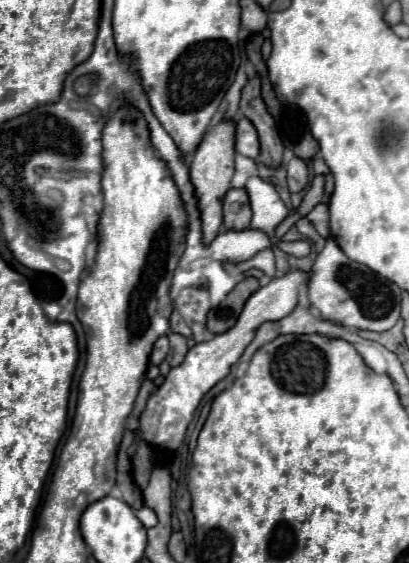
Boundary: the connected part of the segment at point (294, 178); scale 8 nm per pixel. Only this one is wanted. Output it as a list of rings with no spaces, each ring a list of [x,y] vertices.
[[[293,156],[287,162],[287,184],[289,184],[289,192],[299,192],[307,186],[309,182],[309,172],[307,172],[307,162]]]

